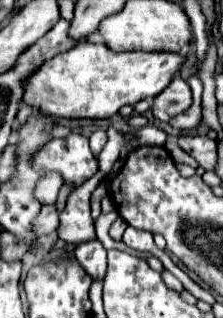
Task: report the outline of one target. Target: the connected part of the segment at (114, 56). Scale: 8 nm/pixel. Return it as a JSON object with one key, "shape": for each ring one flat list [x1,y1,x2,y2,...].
{"shape":[[101,41,77,43,41,65,25,85,23,103,39,107,53,117,107,119,123,105,135,105,141,99,157,97,159,91,169,87,183,63,185,57,179,53,115,53]]}

